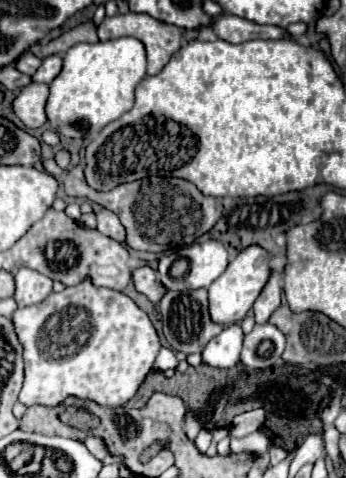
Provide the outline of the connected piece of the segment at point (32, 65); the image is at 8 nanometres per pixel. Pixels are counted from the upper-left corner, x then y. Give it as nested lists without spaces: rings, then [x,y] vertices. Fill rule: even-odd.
[[[26,53],[26,57],[22,57],[22,61],[18,61],[16,69],[22,71],[22,73],[26,73],[26,75],[34,75],[40,65],[42,65],[42,59],[38,59],[38,57],[32,55],[32,53]]]

